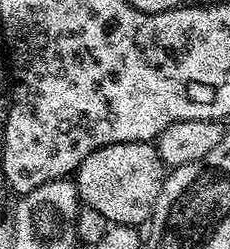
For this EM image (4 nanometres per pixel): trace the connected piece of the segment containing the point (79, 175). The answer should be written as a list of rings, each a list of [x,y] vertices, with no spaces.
[[[119,142],[98,148],[82,160],[82,164],[74,171],[76,190],[84,206],[102,212],[109,224],[126,224],[143,227],[151,219],[152,209],[158,200],[158,192],[162,192],[162,184],[166,177],[166,167],[152,142]]]

